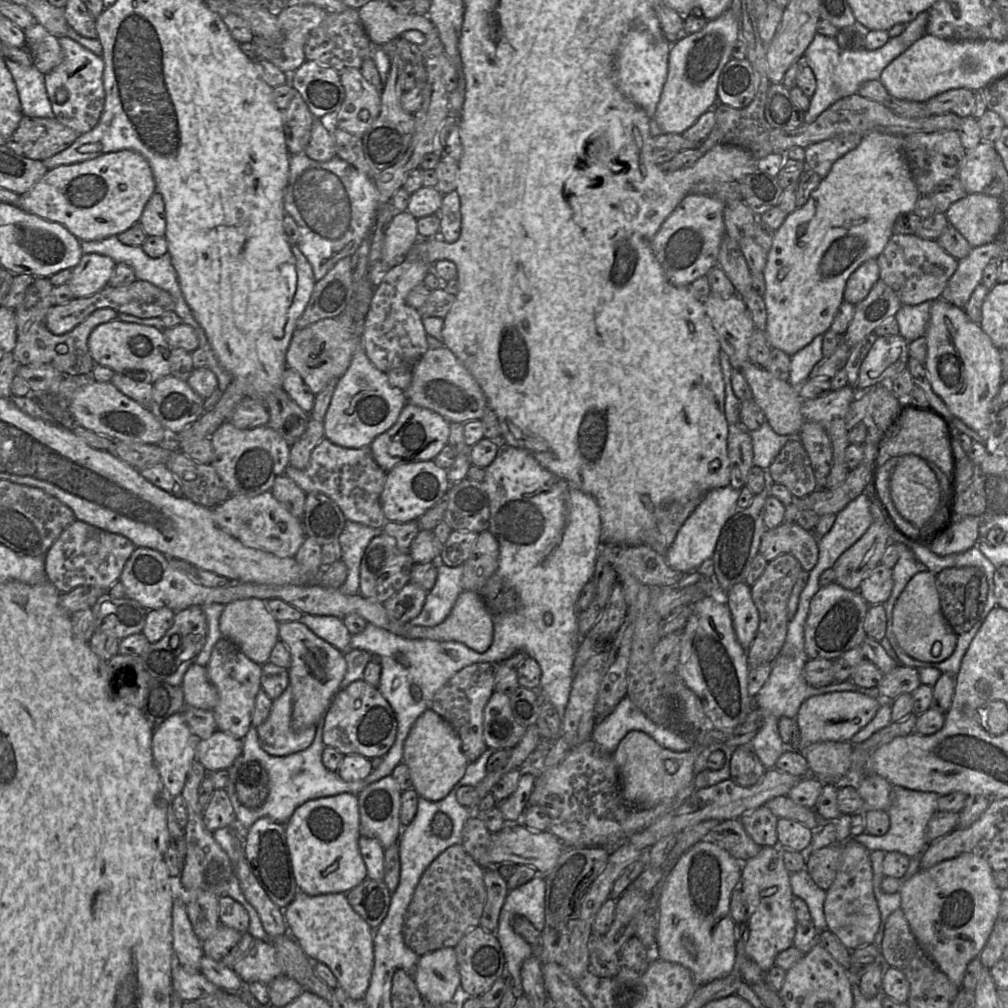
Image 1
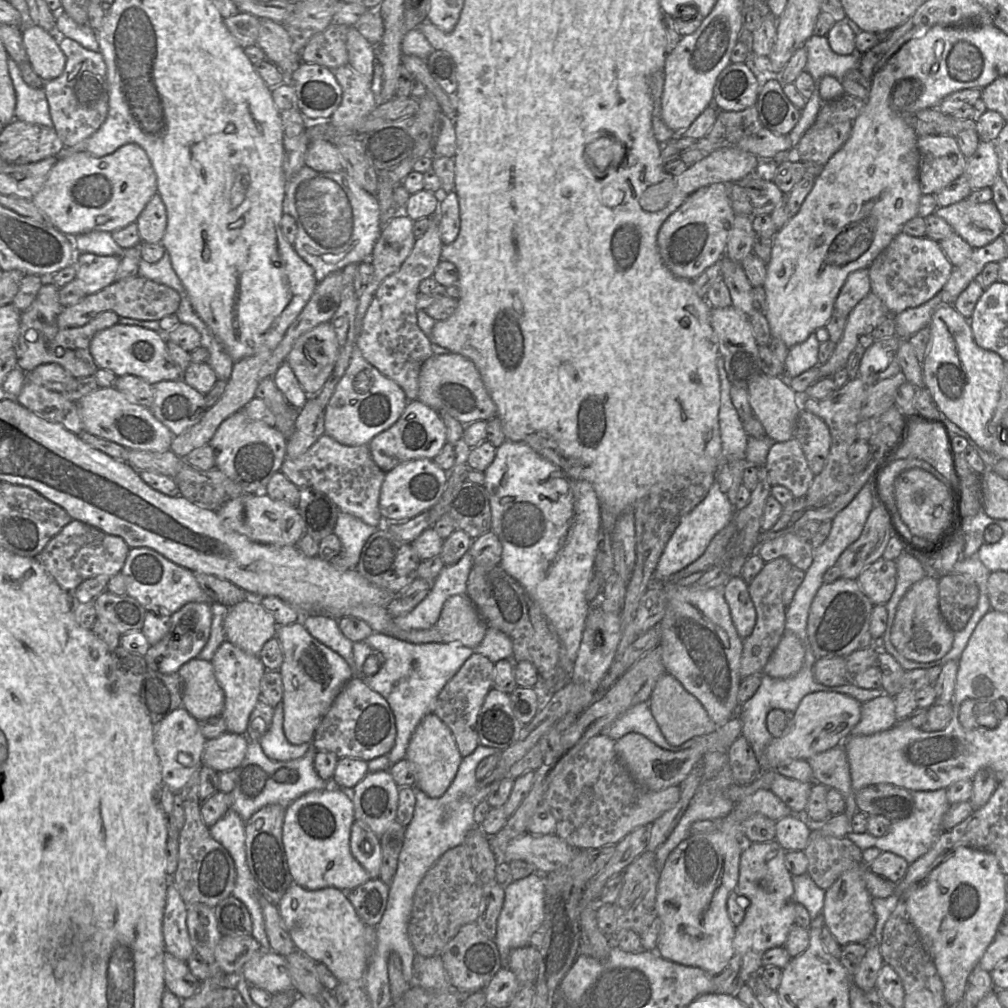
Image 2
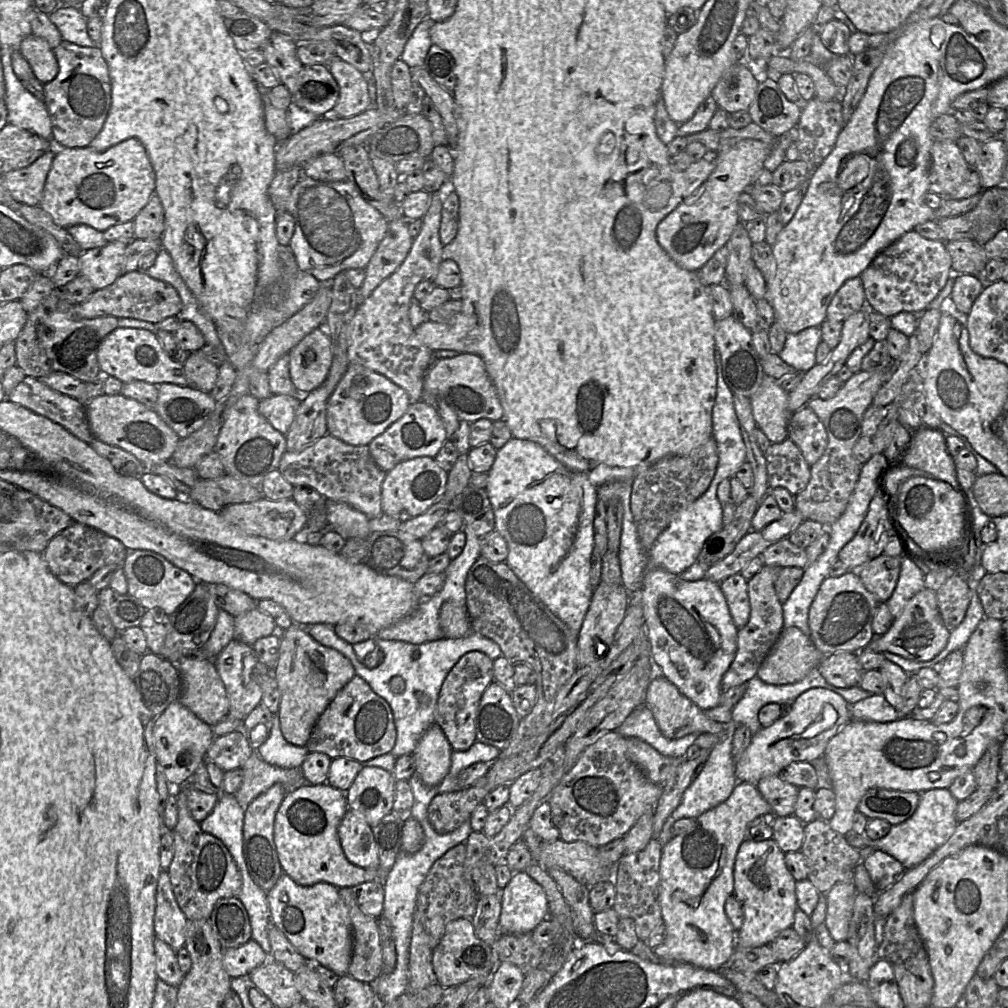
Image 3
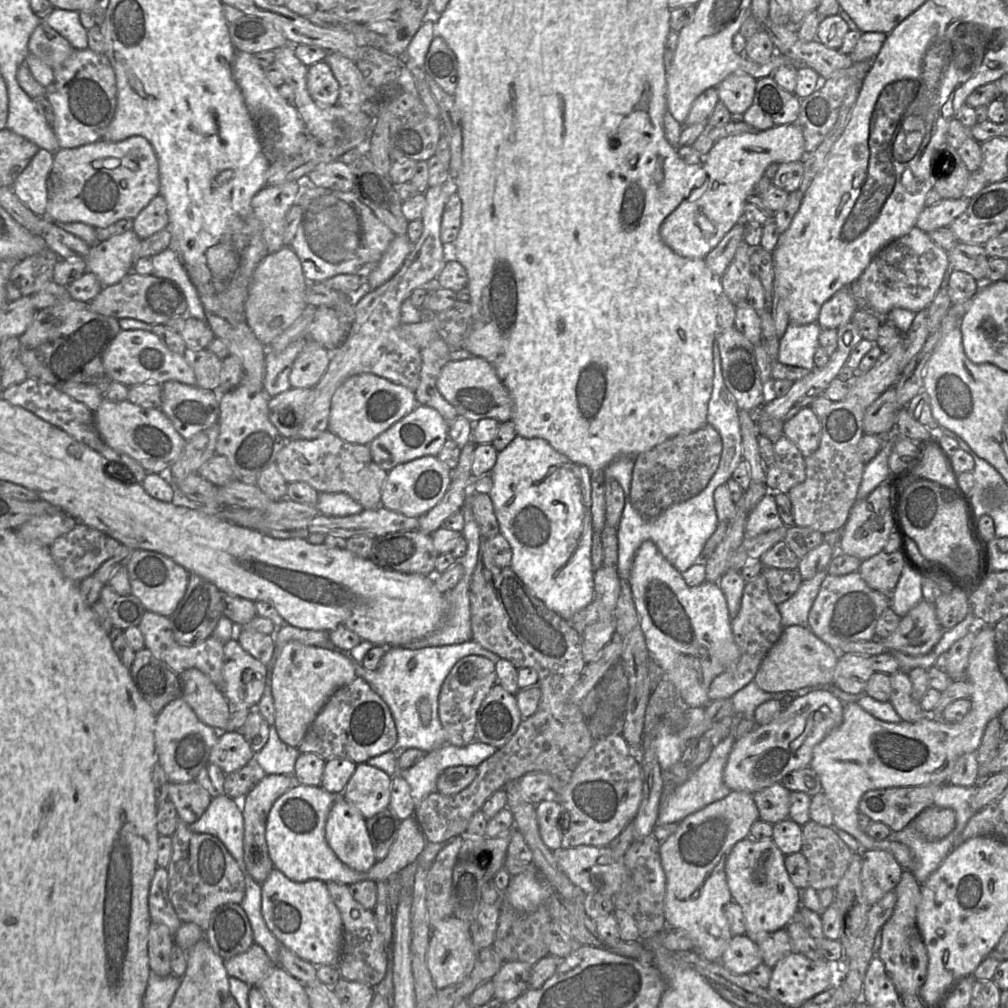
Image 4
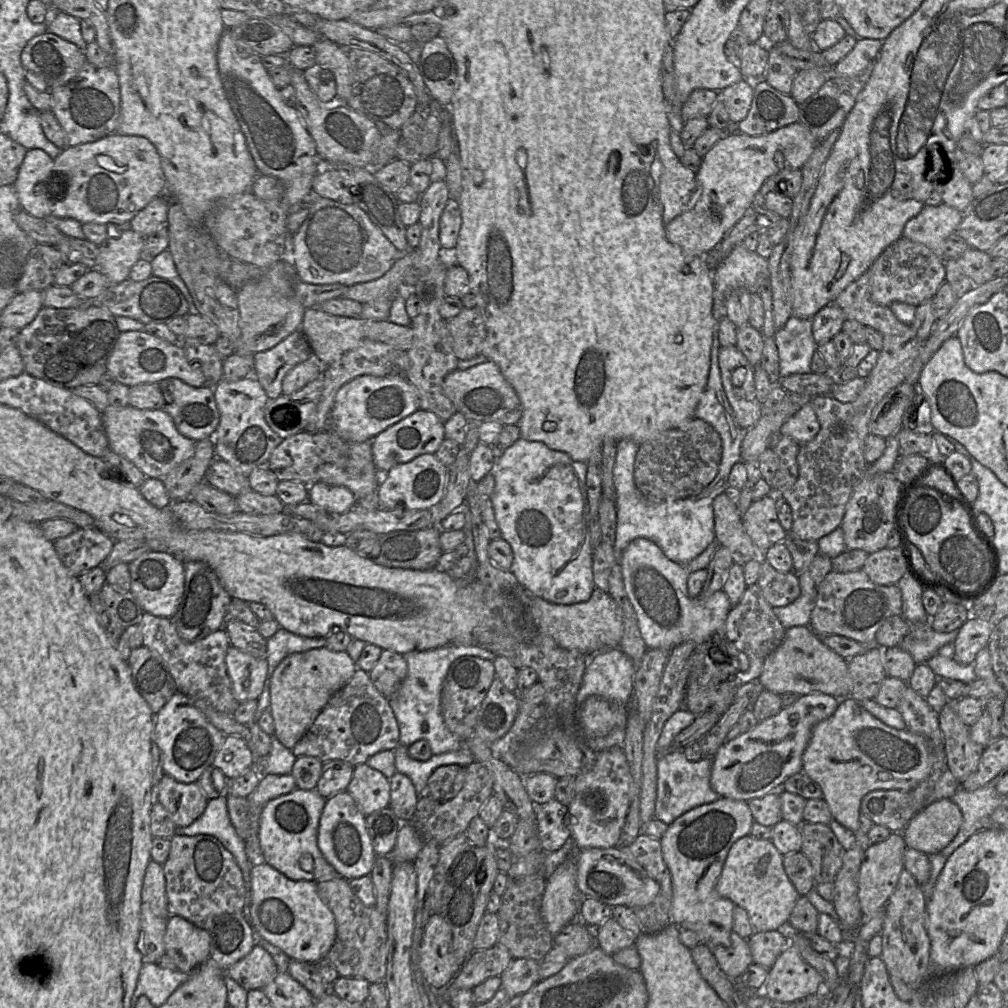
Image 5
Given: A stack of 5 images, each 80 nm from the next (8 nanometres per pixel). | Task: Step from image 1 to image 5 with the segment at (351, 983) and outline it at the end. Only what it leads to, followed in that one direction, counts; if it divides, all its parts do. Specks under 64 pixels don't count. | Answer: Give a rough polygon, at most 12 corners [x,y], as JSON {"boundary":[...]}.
{"boundary":[[253,866],[254,932],[291,960],[325,959],[334,915],[316,882]]}

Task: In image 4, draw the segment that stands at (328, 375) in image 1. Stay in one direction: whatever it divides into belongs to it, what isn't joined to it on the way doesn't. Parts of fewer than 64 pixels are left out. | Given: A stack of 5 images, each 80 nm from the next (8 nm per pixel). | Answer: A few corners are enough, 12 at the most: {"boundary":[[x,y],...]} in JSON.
{"boundary":[[307,339],[294,360],[291,388],[313,388],[331,353]]}

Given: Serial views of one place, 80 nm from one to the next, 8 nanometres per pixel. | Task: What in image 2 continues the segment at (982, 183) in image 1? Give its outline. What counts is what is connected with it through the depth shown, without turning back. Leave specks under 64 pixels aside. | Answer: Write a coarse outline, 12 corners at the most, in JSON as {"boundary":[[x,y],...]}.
{"boundary":[[981,141],[964,173],[973,190],[1000,175],[994,142]]}

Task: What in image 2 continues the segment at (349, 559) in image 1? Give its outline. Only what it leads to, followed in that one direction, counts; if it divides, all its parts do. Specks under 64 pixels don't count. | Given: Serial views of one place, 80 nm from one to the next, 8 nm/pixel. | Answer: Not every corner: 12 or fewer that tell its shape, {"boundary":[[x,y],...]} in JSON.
{"boundary":[[339,511],[333,533],[357,566],[378,527]]}

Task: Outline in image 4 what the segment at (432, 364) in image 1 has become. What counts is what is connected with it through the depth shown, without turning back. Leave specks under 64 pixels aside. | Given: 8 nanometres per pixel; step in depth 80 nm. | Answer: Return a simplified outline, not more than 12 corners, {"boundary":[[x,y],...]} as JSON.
{"boundary":[[481,357],[448,361],[439,393],[471,423],[511,421],[513,404]]}

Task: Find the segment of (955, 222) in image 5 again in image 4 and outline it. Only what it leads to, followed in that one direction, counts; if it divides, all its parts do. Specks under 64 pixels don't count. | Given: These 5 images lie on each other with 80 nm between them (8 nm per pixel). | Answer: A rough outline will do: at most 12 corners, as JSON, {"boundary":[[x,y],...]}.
{"boundary":[[942,199],[925,207],[915,227],[924,232],[949,227],[970,199]]}

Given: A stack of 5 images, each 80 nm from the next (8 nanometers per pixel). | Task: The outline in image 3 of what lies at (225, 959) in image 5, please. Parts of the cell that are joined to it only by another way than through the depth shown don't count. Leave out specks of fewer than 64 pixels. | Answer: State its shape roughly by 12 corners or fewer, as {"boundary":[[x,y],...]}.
{"boundary":[[237,897],[219,900],[209,922],[223,950],[252,939]]}

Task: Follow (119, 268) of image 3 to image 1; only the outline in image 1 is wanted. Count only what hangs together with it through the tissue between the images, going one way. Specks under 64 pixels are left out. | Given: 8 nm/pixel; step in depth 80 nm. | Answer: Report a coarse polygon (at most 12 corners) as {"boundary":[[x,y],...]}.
{"boundary":[[83,254],[66,283],[74,299],[109,284],[116,263]]}

